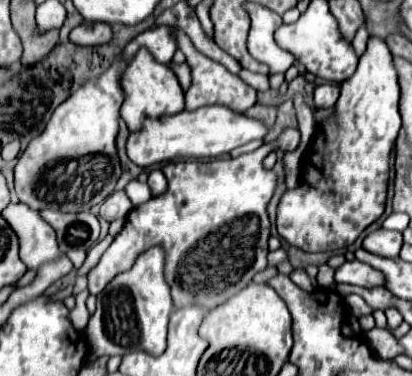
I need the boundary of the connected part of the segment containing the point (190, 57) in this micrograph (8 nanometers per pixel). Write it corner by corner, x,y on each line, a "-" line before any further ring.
177,28
177,32
173,32
175,40
179,42
179,48
185,52
187,56
187,64
191,66
191,72
193,72
193,82
191,82
191,88
185,92
185,108
187,110
197,110
201,106
213,106
213,104
221,104
221,106
227,106
229,110
233,112
241,112
245,114
255,102
257,102
257,92
247,86
239,76
231,74
225,66
221,66
219,62
207,58
205,54
197,52
195,46
191,44
189,36

